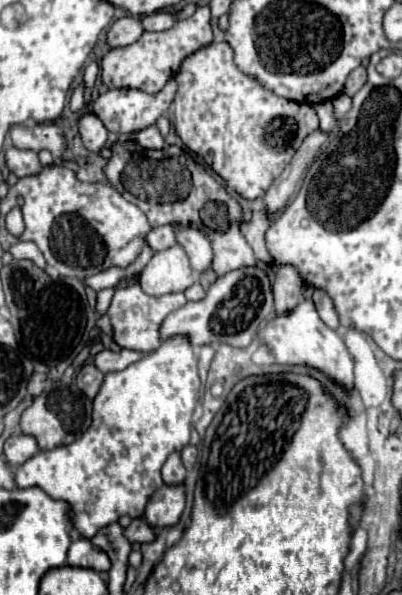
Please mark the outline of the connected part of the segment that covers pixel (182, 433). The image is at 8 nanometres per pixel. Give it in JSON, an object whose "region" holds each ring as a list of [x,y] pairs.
{"region":[[[186,335],[170,337],[162,345],[142,357],[140,361],[128,365],[122,371],[106,373],[104,383],[94,397],[94,415],[90,429],[74,443],[58,447],[52,451],[40,451],[36,457],[28,459],[16,471],[18,487],[40,487],[54,499],[70,501],[74,507],[72,523],[82,537],[92,539],[100,527],[118,521],[120,515],[140,517],[148,497],[160,489],[162,477],[160,469],[166,463],[168,455],[182,451],[190,441],[192,411],[200,395],[200,377],[198,377],[198,359],[194,347]]]}

